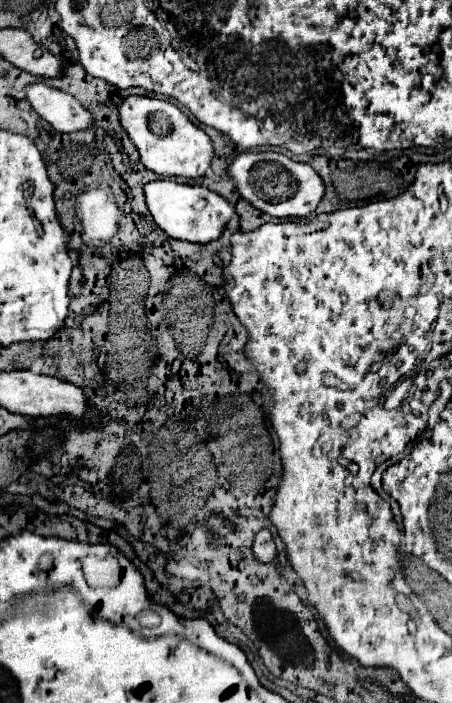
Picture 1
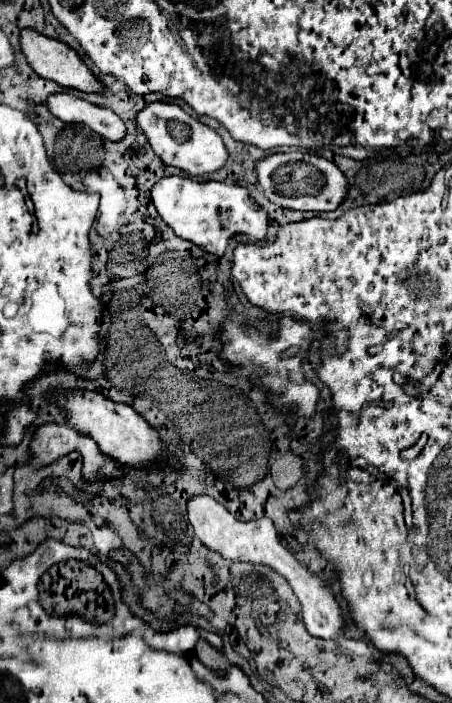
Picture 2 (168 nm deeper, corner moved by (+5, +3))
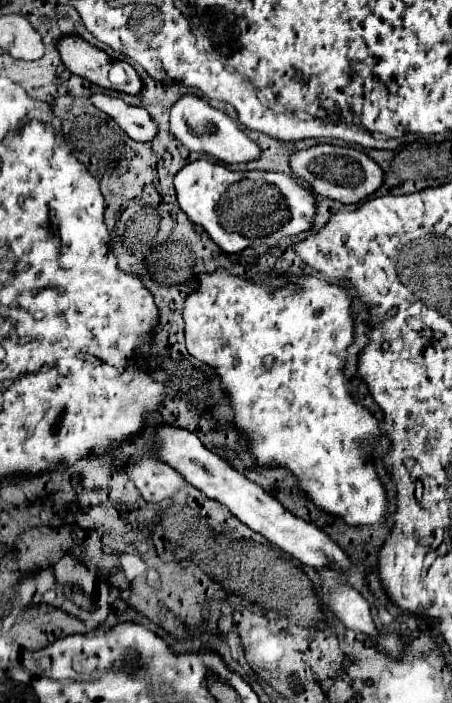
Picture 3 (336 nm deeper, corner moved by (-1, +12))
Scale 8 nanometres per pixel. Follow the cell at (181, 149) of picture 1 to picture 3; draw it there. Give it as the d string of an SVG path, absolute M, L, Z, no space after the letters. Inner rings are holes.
M184 94L176 104L170 108L170 132L172 136L184 144L190 152L208 154L214 160L226 162L226 164L240 164L250 162L260 156L260 148L256 142L252 142L234 120L230 120L224 112L208 106L204 100L200 100L194 94Z

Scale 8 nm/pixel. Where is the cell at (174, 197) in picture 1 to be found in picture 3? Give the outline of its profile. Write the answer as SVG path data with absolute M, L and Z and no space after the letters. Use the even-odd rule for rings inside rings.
M196 160L174 176L174 190L180 210L190 222L202 226L224 252L240 252L246 246L274 246L286 236L312 228L314 196L290 174L282 172L234 172L218 162Z

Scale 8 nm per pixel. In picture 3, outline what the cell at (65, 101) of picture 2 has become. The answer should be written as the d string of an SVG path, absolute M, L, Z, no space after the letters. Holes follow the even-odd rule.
M92 94L90 102L106 112L132 140L148 142L156 134L156 124L150 120L150 114L144 108L128 106L122 98L114 98L108 94Z

